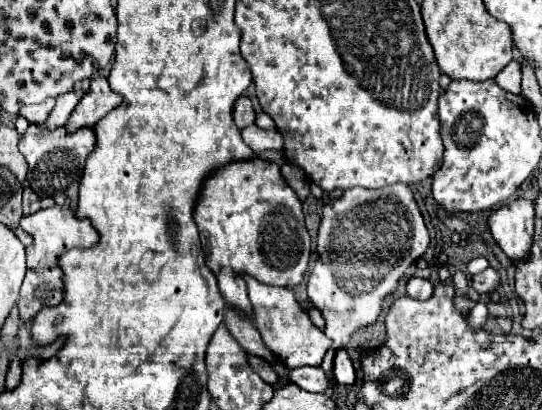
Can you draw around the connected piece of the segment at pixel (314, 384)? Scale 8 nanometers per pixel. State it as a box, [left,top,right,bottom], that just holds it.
[290,366,334,392]

